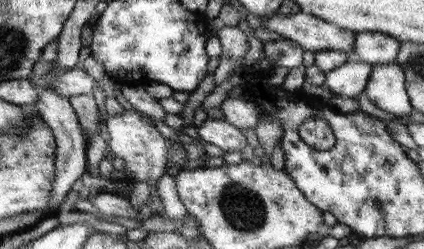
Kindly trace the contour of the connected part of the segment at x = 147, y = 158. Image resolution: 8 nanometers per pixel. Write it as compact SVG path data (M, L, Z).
M136 109L126 110L120 114L109 116L107 118L107 127L110 134L109 148L116 157L125 160L125 168L120 177L137 182L148 182L150 188L150 206L152 214L164 218L166 212L158 193L156 186L162 175L166 172L166 164L169 156L168 139L158 131L158 128L152 121L148 120L146 115L139 113Z

